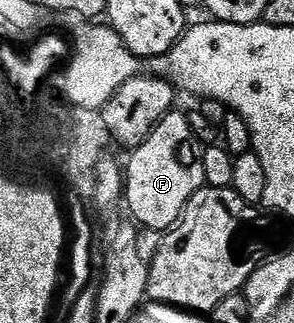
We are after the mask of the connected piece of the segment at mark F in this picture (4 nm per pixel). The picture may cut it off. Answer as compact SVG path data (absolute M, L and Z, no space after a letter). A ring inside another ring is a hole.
M171 110L145 142L129 153L130 161L124 164L124 208L126 204L141 227L161 233L173 228L186 203L206 184L200 148L194 145L194 136L196 132L190 127L189 119L178 110Z

